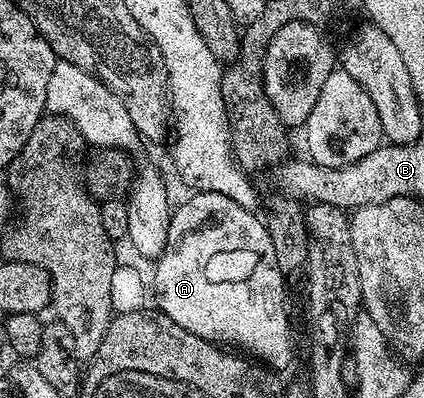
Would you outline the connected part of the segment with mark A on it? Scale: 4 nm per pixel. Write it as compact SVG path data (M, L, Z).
M199 191L190 194L179 208L177 205L173 209L168 242L155 263L158 265L154 268L152 292L158 295L157 307L172 318L176 326L209 340L211 344L233 346L265 362L271 369L279 370L294 360L290 312L286 309L287 281L278 269L276 250L272 250L272 238L268 238L265 223L254 215L251 209L232 202L232 198L224 194Z

